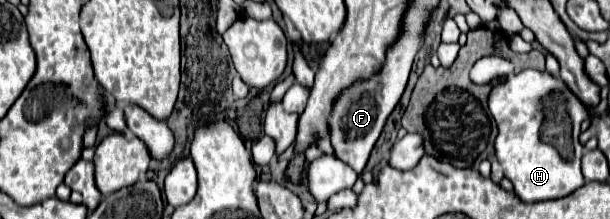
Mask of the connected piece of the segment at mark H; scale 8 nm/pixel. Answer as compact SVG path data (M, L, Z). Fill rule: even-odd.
M537 69L513 73L491 89L489 111L497 123L495 159L521 201L559 199L585 183L581 173L583 147L579 143L579 127L585 119L591 119L591 111L567 89L561 77ZM551 93L557 93L561 103L541 107L541 99Z

